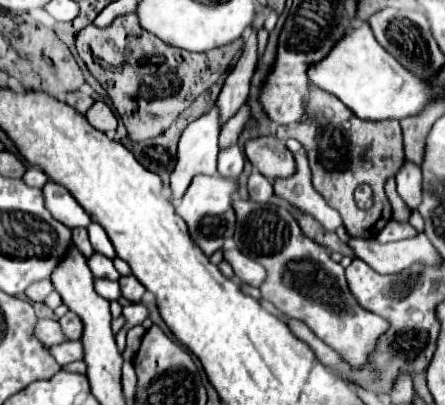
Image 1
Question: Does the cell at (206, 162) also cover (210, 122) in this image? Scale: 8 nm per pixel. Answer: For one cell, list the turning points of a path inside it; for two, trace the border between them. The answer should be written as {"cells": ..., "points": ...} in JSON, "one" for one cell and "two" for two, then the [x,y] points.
{"cells":"one","points":[[210,142]]}

